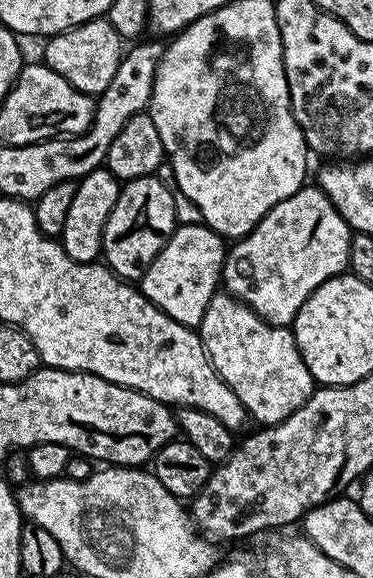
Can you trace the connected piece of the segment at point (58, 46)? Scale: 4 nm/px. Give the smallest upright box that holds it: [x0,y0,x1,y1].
[44,18,125,97]

